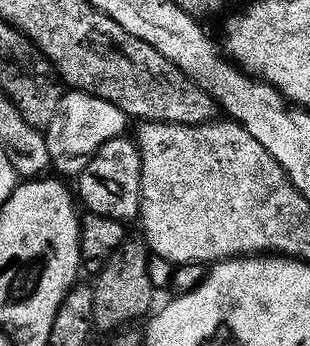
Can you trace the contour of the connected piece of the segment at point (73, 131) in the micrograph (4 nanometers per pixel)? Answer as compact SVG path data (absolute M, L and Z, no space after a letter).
M68 90L58 104L58 112L54 112L54 120L50 120L48 129L43 131L51 165L56 170L60 169L61 175L78 176L92 153L106 140L121 137L125 133L124 125L129 125L129 122L128 115L110 104L110 100L102 100L80 90Z

